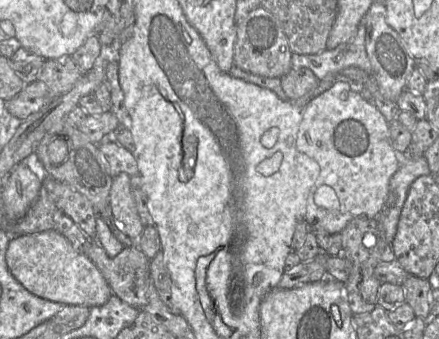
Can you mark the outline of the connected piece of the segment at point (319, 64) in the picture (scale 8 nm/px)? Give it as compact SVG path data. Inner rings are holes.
M362 20L355 37L333 50L325 49L313 55L293 53L291 57L292 68L309 68L319 80L323 80L327 76L334 76L349 67L359 67L368 75L372 75L365 38L366 27Z

